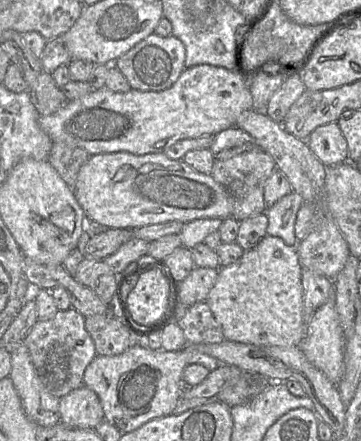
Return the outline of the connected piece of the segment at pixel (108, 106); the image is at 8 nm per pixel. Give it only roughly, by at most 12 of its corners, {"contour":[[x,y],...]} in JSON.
{"contour":[[203,64],[162,91],[106,87],[40,116],[90,155],[163,153],[253,109],[248,76]]}

